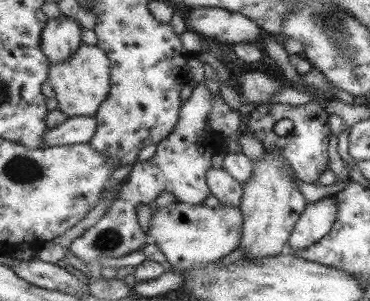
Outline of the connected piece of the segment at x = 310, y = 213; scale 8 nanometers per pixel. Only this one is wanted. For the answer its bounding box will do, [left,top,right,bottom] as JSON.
[287,198,337,250]

